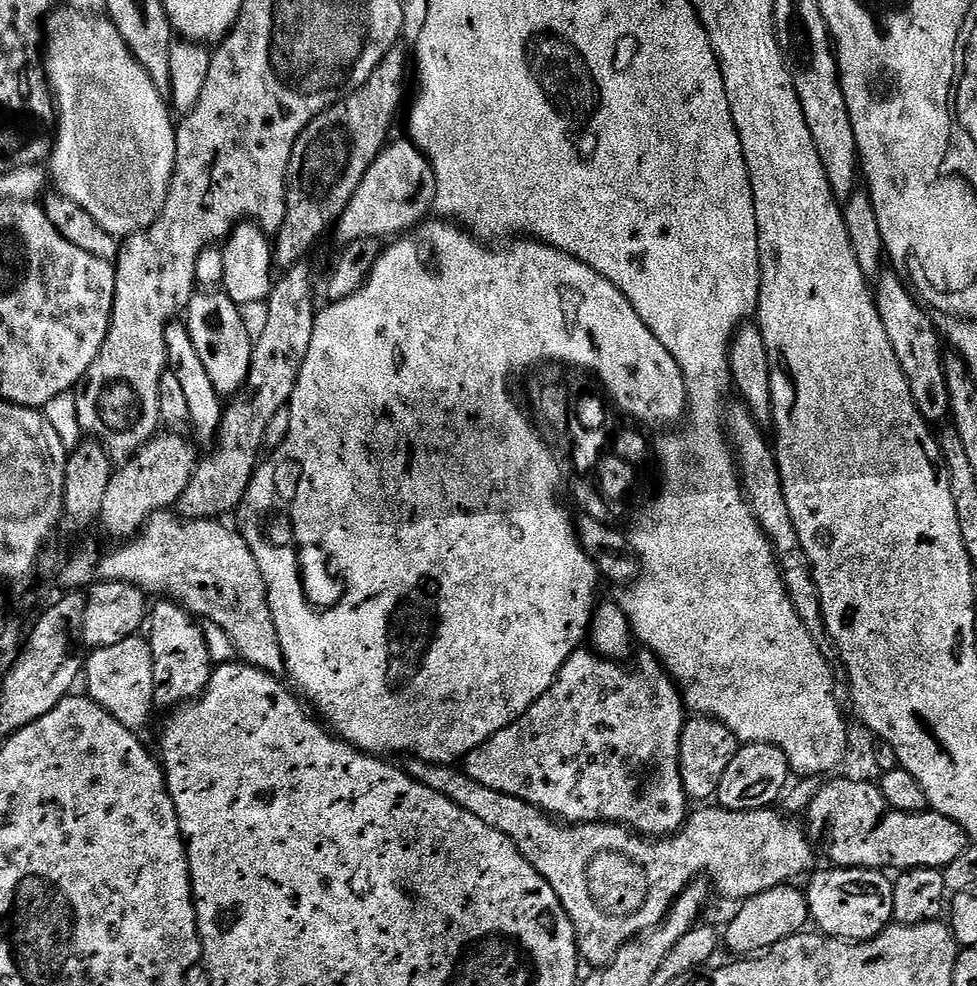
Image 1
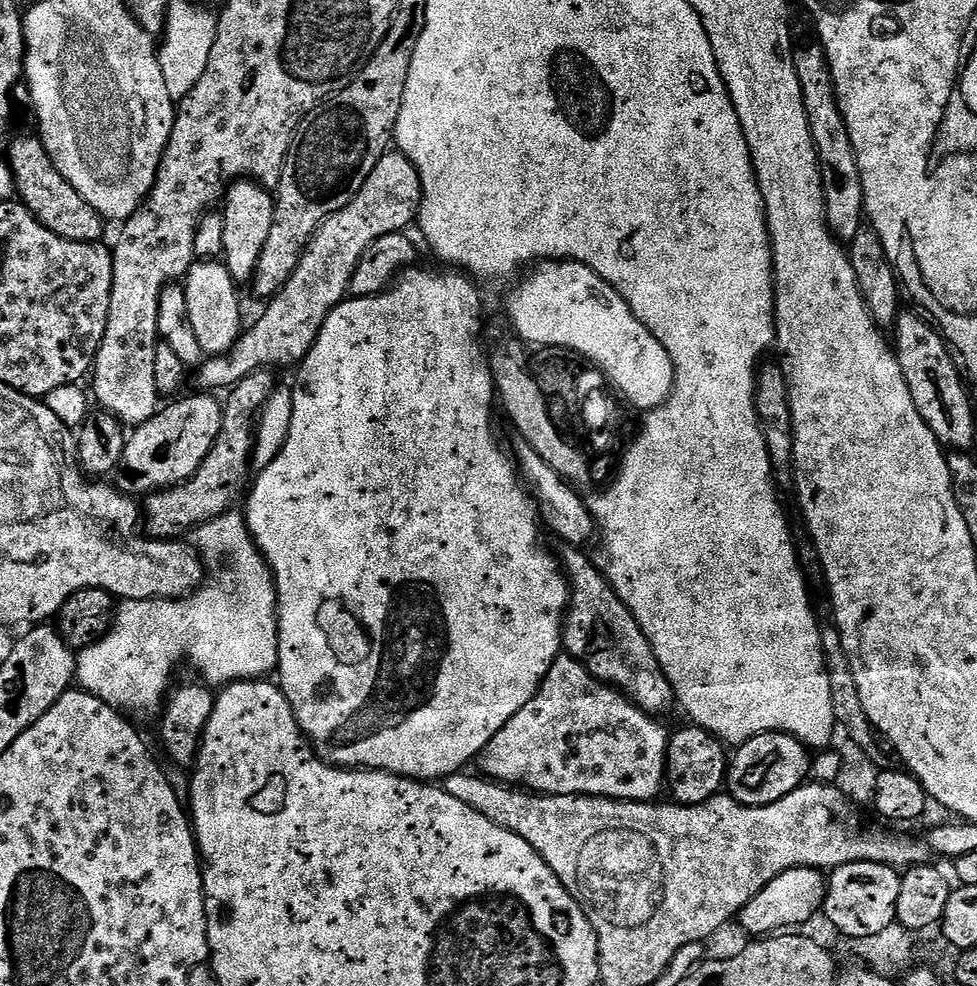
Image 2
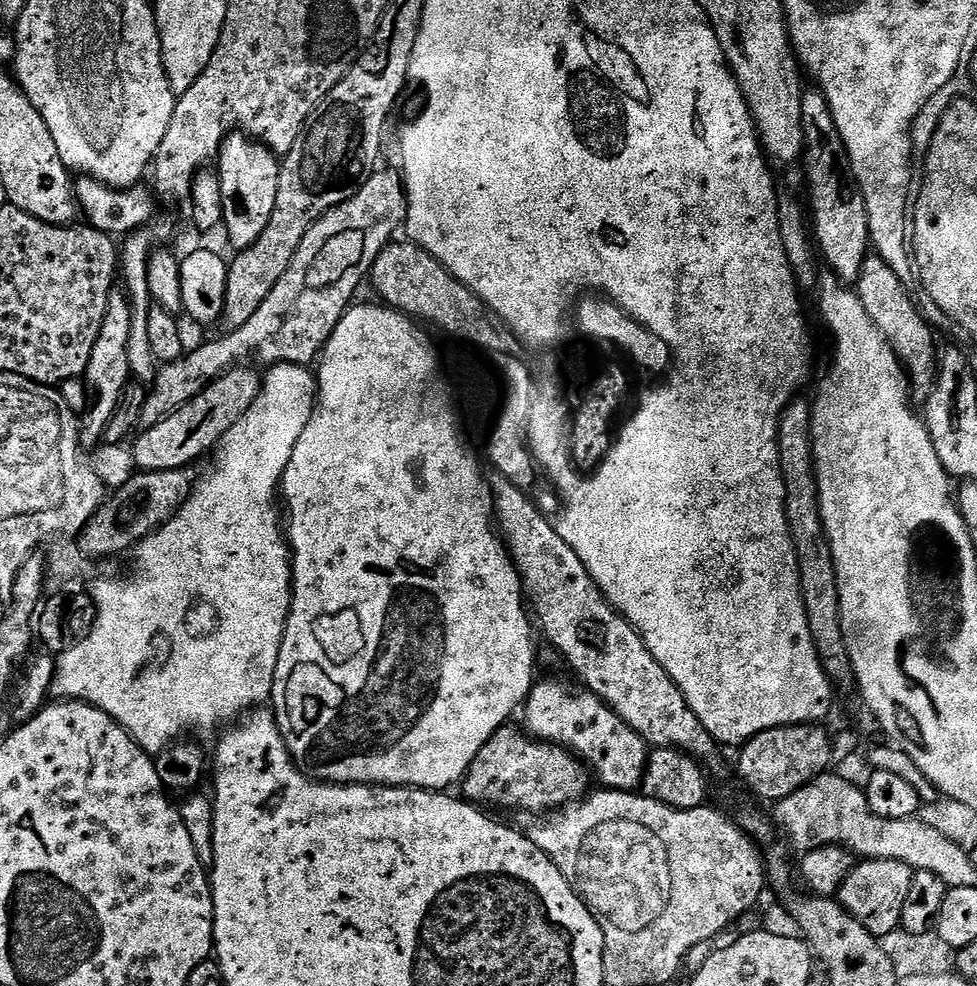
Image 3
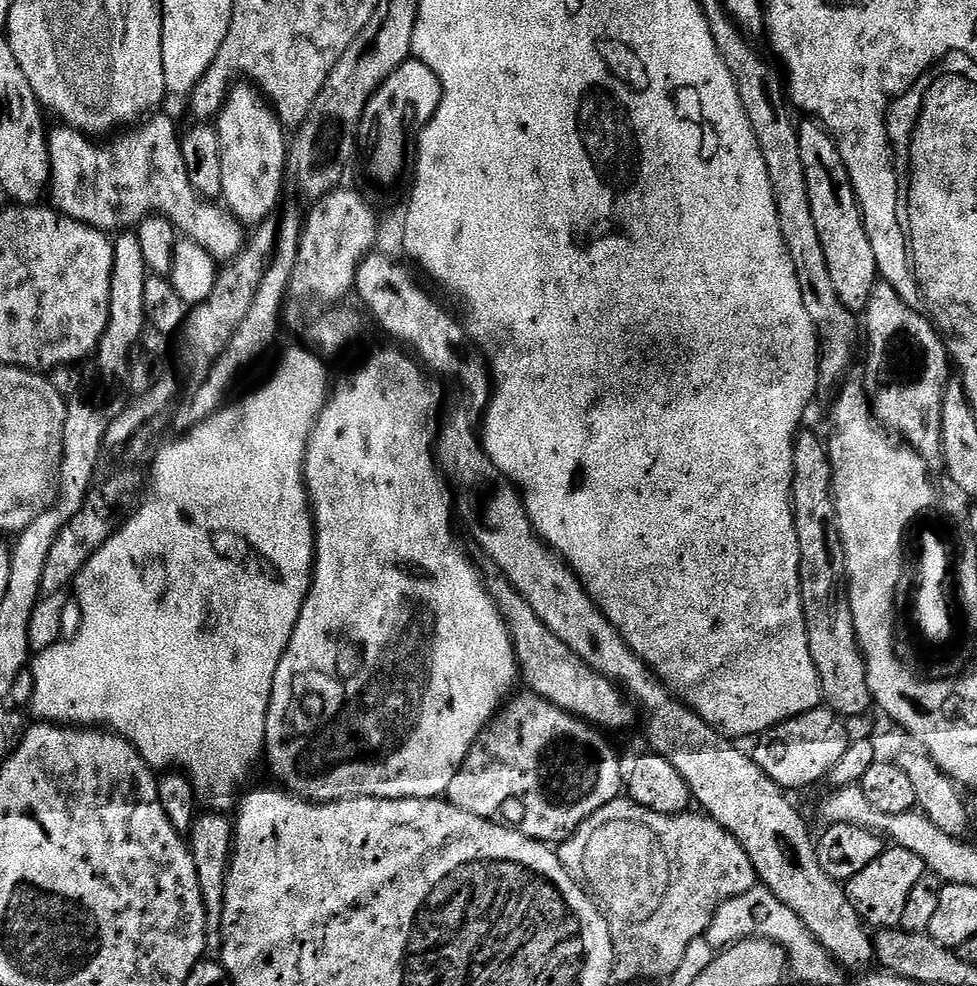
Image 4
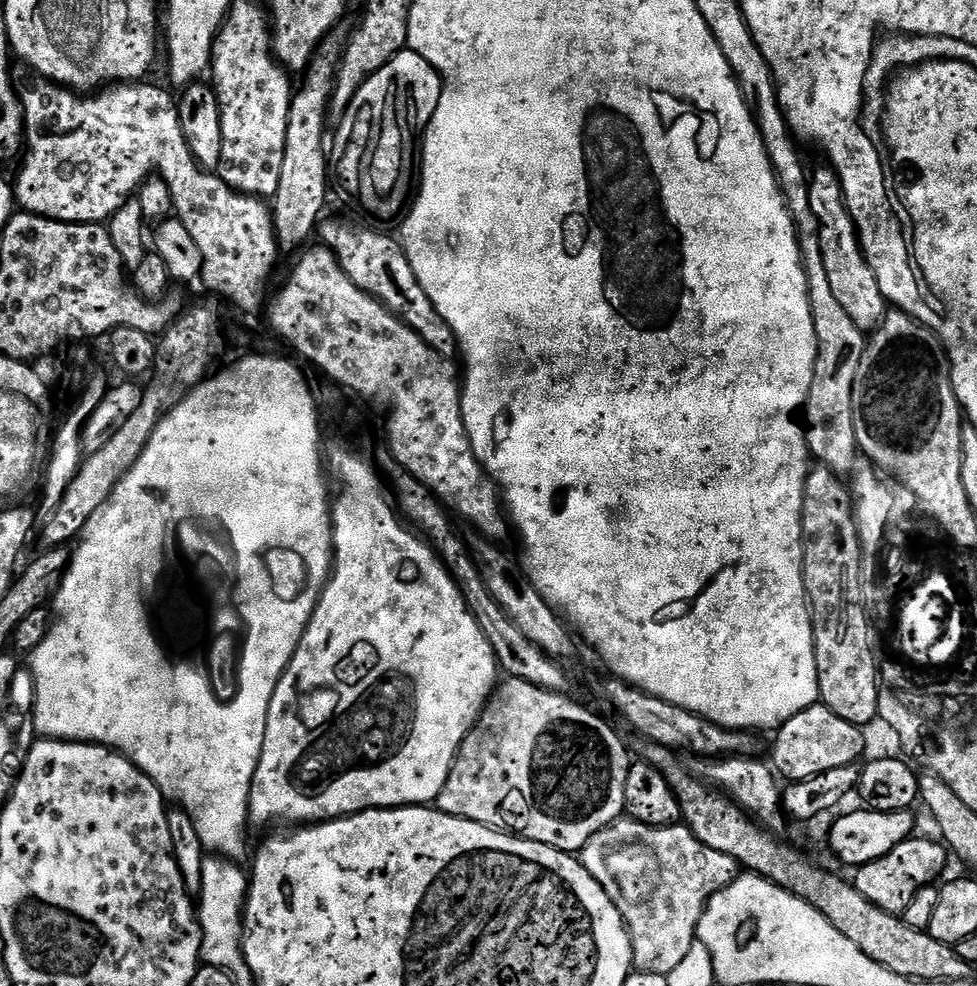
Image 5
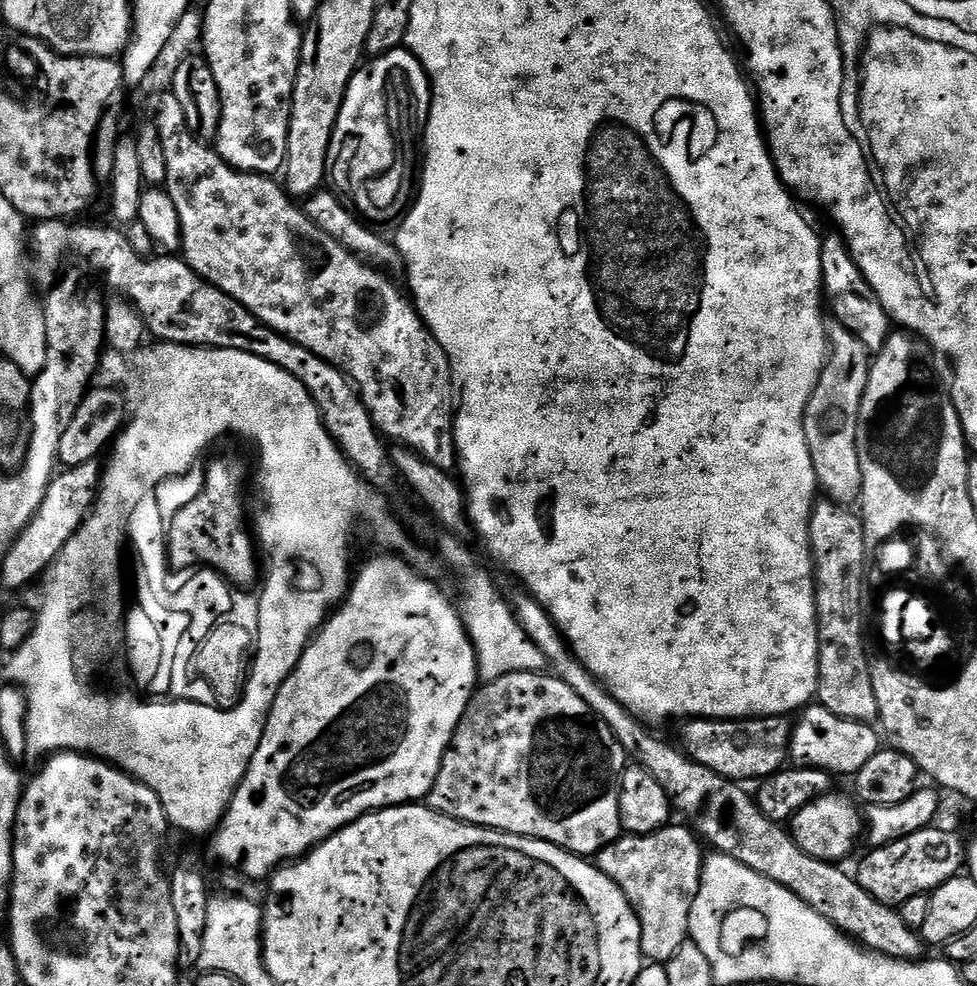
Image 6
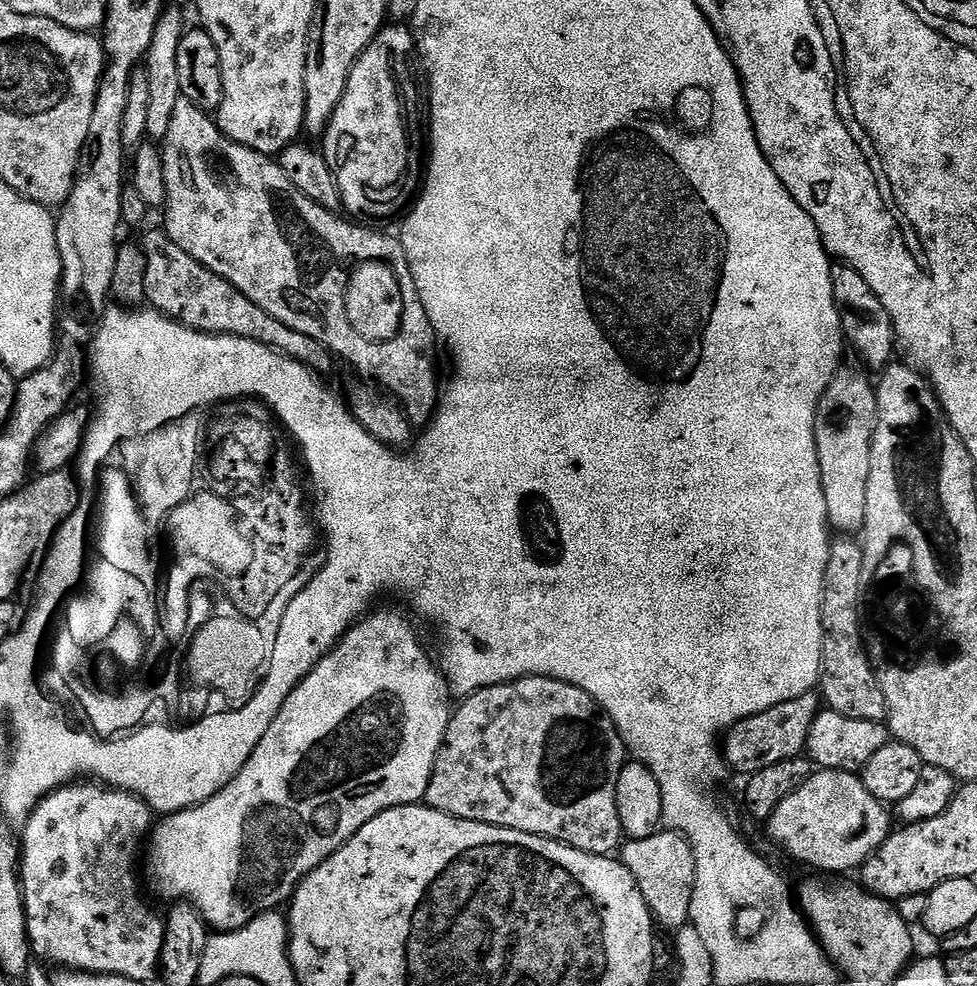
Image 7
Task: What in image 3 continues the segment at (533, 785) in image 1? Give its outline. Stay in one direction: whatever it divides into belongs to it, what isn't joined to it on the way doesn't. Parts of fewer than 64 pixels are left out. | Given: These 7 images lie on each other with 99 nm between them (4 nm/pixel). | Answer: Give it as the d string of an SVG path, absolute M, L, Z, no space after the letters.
M537 679L522 705L523 727L529 736L545 744L559 744L573 756L579 756L590 769L591 775L604 783L601 785L605 789L636 792L644 782L650 746L593 692L575 687L571 688L560 680Z

